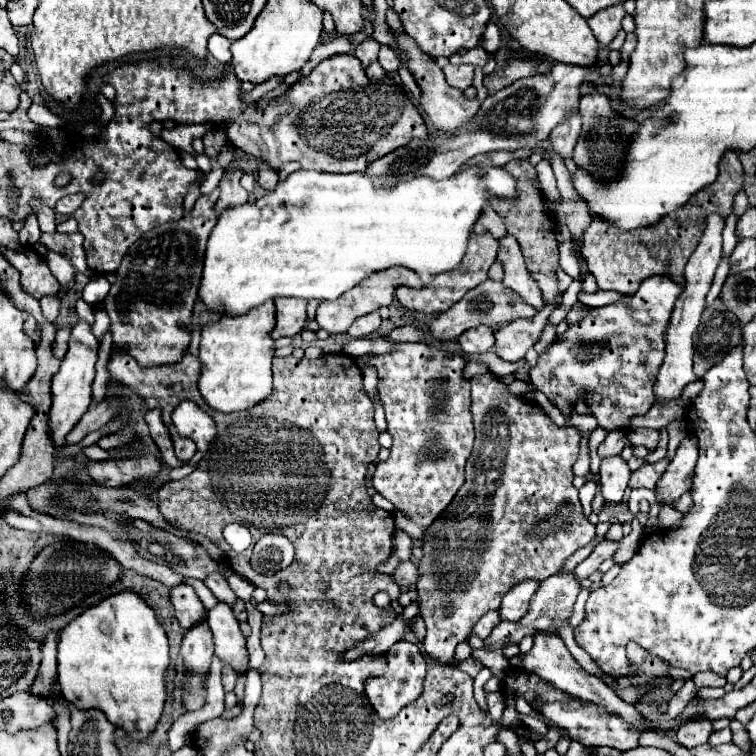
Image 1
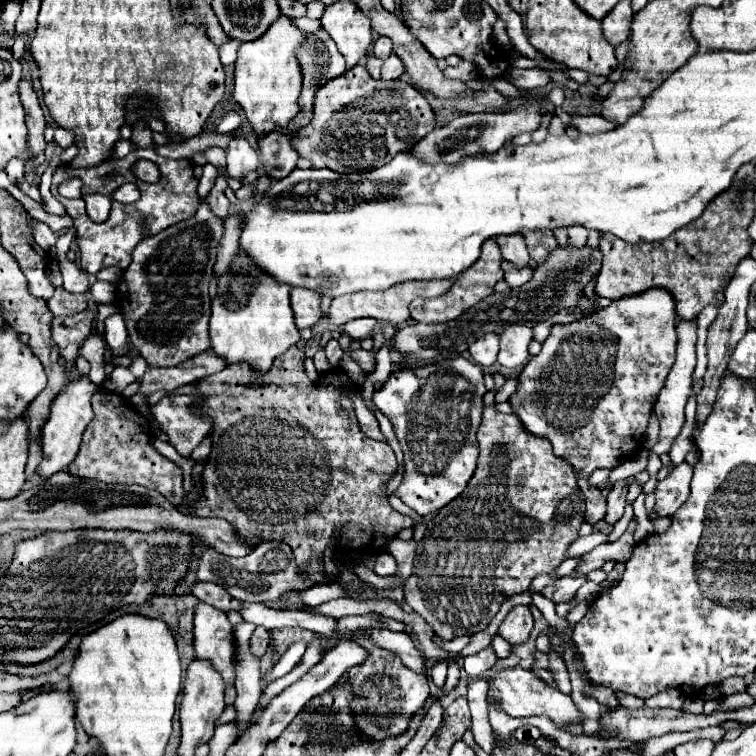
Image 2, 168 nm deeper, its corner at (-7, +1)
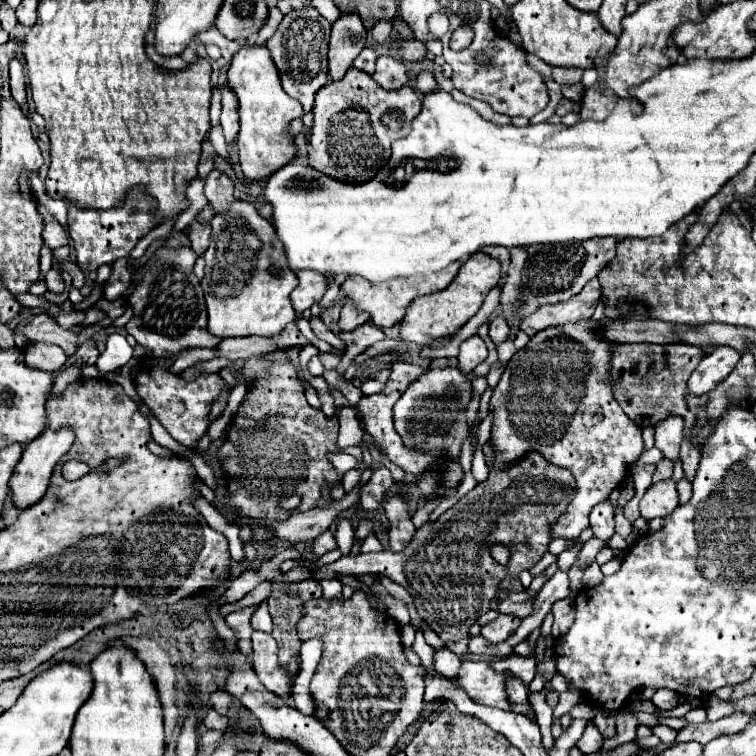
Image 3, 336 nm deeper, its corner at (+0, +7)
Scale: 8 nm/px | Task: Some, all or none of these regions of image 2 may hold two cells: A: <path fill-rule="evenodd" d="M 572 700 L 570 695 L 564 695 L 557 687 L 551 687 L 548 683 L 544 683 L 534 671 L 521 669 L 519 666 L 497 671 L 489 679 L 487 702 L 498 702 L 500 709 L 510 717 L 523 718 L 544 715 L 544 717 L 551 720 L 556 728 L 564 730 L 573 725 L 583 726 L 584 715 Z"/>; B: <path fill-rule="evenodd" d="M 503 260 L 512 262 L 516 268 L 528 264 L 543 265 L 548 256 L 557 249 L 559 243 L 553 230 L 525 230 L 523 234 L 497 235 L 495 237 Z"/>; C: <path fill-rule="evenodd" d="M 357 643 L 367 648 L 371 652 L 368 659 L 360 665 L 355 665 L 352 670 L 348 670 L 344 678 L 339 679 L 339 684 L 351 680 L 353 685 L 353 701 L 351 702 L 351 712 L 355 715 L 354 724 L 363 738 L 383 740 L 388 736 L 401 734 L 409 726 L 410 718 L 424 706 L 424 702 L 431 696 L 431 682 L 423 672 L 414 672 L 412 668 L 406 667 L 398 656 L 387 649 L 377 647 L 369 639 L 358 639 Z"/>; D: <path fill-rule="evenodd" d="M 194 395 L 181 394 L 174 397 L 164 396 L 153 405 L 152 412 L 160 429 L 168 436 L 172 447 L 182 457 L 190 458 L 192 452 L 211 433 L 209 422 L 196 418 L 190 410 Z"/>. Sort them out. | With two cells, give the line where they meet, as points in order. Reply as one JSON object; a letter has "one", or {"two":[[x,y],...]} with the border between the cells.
{"A":"one","B":{"two":[[523,234],[528,256],[532,263]]},"C":"one","D":"one"}

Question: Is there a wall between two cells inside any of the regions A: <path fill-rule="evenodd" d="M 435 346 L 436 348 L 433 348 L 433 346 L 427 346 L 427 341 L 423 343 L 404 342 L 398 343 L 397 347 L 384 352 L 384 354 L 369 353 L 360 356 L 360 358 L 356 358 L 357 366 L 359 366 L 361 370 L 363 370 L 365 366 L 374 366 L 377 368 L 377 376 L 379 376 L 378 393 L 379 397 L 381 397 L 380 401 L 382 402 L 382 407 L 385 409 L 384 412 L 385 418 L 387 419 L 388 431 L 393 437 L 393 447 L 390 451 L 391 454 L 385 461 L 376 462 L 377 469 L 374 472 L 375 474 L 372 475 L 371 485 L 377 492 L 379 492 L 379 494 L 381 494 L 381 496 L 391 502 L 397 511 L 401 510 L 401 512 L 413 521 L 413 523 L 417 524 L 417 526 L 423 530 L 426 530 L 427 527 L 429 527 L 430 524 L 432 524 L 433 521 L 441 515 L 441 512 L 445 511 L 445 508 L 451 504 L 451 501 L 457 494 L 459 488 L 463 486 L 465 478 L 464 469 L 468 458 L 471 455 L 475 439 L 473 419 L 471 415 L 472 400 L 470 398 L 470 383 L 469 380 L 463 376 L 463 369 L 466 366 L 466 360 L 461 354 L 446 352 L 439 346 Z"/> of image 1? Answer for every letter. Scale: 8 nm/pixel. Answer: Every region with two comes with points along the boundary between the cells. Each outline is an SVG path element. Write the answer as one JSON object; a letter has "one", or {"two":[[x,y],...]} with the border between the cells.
{"A":"one"}

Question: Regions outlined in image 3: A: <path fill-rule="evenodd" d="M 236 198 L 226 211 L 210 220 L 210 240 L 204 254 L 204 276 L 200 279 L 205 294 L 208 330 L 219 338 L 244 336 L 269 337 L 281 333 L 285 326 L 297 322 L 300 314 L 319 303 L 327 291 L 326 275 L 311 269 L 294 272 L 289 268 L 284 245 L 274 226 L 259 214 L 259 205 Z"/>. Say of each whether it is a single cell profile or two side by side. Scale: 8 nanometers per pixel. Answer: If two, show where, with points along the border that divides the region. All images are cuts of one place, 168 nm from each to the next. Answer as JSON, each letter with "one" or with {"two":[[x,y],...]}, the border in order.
{"A":{"two":[[296,272],[298,283],[289,294],[289,298],[294,310],[299,315]]}}

